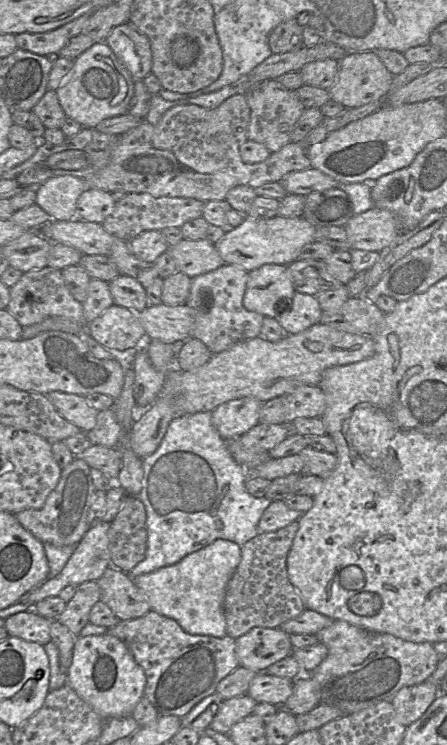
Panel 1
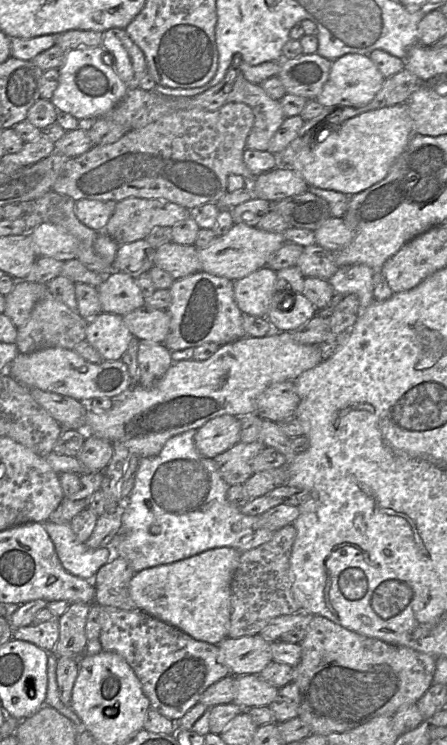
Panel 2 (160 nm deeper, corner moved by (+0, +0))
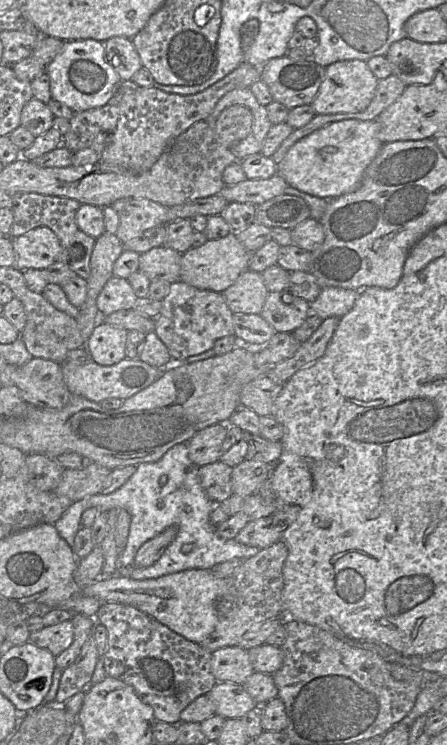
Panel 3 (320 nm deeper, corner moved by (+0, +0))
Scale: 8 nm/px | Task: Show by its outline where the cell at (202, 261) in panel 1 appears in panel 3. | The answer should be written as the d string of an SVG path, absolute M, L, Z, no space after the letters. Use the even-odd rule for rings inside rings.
M160 246L140 254L139 271L145 274L150 280L163 280L174 283L180 280L182 254Z

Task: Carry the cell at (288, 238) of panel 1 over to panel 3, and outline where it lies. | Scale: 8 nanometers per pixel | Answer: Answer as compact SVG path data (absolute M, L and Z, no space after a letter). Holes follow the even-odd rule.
M230 232L223 238L208 240L199 248L190 248L182 254L180 281L198 289L222 293L248 269L251 254L235 232Z

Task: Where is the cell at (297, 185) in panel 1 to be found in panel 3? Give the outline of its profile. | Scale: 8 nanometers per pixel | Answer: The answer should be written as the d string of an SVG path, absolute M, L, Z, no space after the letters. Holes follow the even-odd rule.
M276 173L267 179L245 179L234 186L224 186L219 195L228 203L238 202L261 205L264 202L282 195L288 187L286 180Z

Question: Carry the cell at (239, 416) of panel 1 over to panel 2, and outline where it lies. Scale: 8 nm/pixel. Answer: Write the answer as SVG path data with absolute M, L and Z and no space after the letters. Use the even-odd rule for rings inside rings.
M218 416L196 430L195 446L203 456L213 459L240 442L240 433L239 417Z

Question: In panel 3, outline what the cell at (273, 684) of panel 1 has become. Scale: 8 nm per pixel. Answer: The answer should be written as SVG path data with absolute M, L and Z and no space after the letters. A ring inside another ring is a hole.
M218 682L209 692L216 706L216 714L226 718L242 718L259 706L243 684Z

